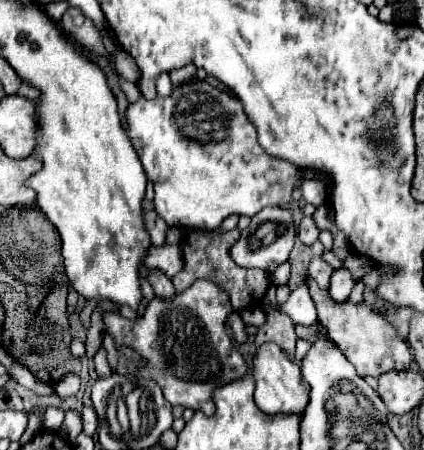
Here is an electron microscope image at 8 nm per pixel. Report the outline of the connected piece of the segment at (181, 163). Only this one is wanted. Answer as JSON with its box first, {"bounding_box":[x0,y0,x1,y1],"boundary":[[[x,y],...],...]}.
{"bounding_box":[124,79,302,231],"boundary":[[[190,79],[174,87],[168,97],[140,97],[128,105],[124,121],[146,175],[154,183],[154,209],[168,227],[198,227],[212,231],[234,213],[254,217],[264,207],[284,207],[292,199],[292,191],[302,175],[296,165],[270,157],[260,147],[256,127],[246,117],[244,107],[234,93],[214,87],[208,81]]]}

